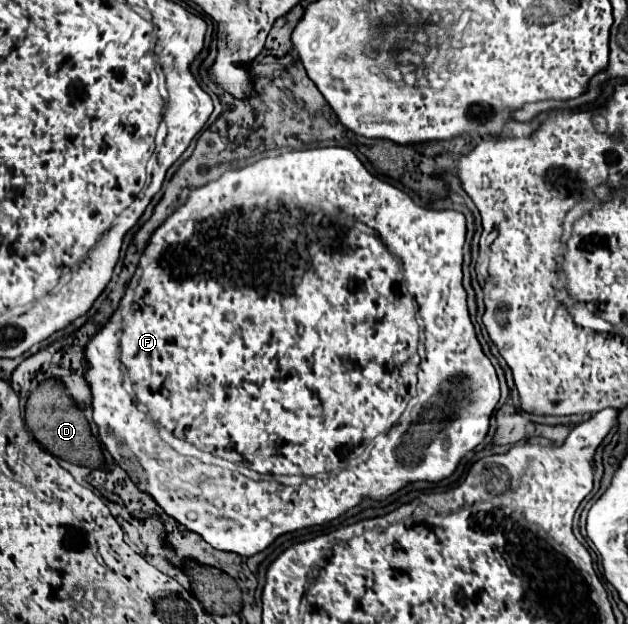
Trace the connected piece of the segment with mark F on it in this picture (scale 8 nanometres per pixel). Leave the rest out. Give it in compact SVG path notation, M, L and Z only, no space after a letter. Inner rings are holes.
M332 146L332 147L321 147L321 149L307 149L307 151L287 151L287 153L283 153L283 155L279 155L279 157L269 157L269 159L261 159L261 161L257 161L257 163L253 163L253 165L249 165L249 167L243 167L243 169L231 169L231 171L227 171L227 173L225 173L225 175L223 175L223 177L221 177L221 179L217 179L217 181L213 181L213 183L209 183L209 185L205 185L205 187L199 187L199 189L195 189L195 191L193 191L193 193L191 193L191 195L189 195L189 201L187 201L187 203L185 203L185 205L183 205L183 207L179 207L179 209L175 209L175 213L173 213L173 217L169 217L169 221L165 221L165 223L163 223L163 225L161 225L161 227L159 227L159 229L157 229L157 233L153 233L153 237L151 237L151 239L149 239L149 243L148 243L148 244L147 244L147 247L146 247L146 248L145 248L145 251L143 251L143 253L142 253L142 255L141 255L141 258L140 258L140 262L139 262L139 265L138 265L138 266L137 266L137 269L136 269L136 271L135 271L135 273L134 273L134 275L133 275L133 277L132 277L132 278L131 278L131 280L130 280L130 281L135 281L135 285L133 285L133 283L131 283L131 287L129 287L129 289L127 289L127 293L125 293L125 297L123 297L123 301L121 301L121 305L119 305L119 309L117 309L117 311L115 311L115 315L113 315L113 317L111 317L111 319L109 319L109 323L107 323L107 325L105 325L105 327L103 327L103 329L101 329L101 331L99 331L99 333L97 333L97 335L95 335L95 337L93 337L93 339L91 339L91 341L89 341L89 345L87 345L87 349L85 349L85 357L87 357L87 361L89 361L89 371L87 371L87 373L85 373L85 379L87 379L87 381L89 381L89 385L91 385L91 393L93 393L93 419L95 419L95 423L97 423L97 425L99 425L99 437L101 437L101 443L103 443L103 445L105 445L105 447L107 447L107 451L109 451L109 453L111 453L111 457L113 457L113 459L115 459L115 461L117 461L117 463L119 463L119 465L121 465L121 467L123 467L123 469L125 469L125 471L127 471L127 473L129 473L129 477L131 477L131 479L133 479L133 481L135 481L135 483L137 483L137 487L139 487L139 489L141 489L141 491L147 491L147 493L149 493L149 495L151 495L151 497L153 497L153 499L155 499L155 501L157 501L157 503L159 503L159 505L161 505L161 507L163 507L163 511L165 511L165 513L167 513L167 515L171 515L171 517L175 517L175 519L177 519L177 521L179 521L179 523L181 523L181 525L185 525L185 527L187 527L187 529L189 529L189 531L195 531L195 533L199 533L199 535L201 535L201 537L203 537L203 539L205 539L205 541L207 541L207 543L209 543L209 545L211 545L211 547L215 547L215 549L223 549L223 551L233 551L233 553L239 553L239 555L243 555L243 557L251 557L251 555L255 555L255 553L259 553L259 551L263 551L263 549L265 549L265 547L269 547L269 545L271 545L271 543L273 543L273 541L275 541L275 539L277 539L277 537L279 537L279 535L283 535L283 533L287 533L287 531L295 531L295 529L303 529L303 527L311 527L311 525L321 525L321 523L325 523L325 521L331 521L331 519L335 519L335 517L339 517L339 515L341 515L341 513L345 513L345 511L347 511L347 509L351 509L351 507L355 507L355 505L357 505L357 503L359 503L359 501L361 501L361 499L363 499L363 497L373 497L373 499L385 499L385 497L389 497L389 495L391 495L391 493L395 493L395 491L397 491L397 489L401 489L401 487L405 487L405 485L407 485L407 483L411 483L411 481L441 481L441 479L445 479L445 477L449 477L449 475L451 475L451 473L453 473L453 471L455 471L455 467L457 467L457 463L459 463L459 461L461 461L461 459L463 459L463 455L465 455L465 453L469 453L469 451L471 451L471 449L475 449L475 447L477 447L477 445L479 445L479 443L481 443L481 441L483 441L483 439L485 439L485 437L487 437L487 433L489 433L489 419L491 419L491 415L493 415L493 411L495 411L495 405L497 405L497 401L499 401L499 379L497 379L497 373L495 373L495 367L493 367L493 365L491 365L491 361L489 361L489 359L487 359L487 355L485 355L485 353L483 353L483 349L481 349L481 343L479 343L479 339L477 339L477 335L475 335L475 327L473 327L473 323L471 323L471 319L469 319L469 311L468 311L468 306L467 306L467 293L465 293L465 289L463 289L463 284L462 284L462 281L461 281L461 279L463 279L463 271L461 271L461 265L463 265L463 245L465 245L465 233L467 233L467 231L465 231L465 217L463 217L463 213L459 213L459 211L431 211L431 209L427 209L427 207L419 207L419 205L415 205L415 203L413 203L413 199L411 199L411 197L409 197L409 195L407 195L407 193L405 193L405 191L401 191L401 189L397 189L397 187L393 187L393 185L391 185L391 183L387 183L387 181L381 181L381 179L379 179L379 177L375 177L375 175L371 175L371 173L369 173L369 171L367 171L367 169L365 169L365 165L363 165L363 163L361 163L361 161L359 161L359 157L357 157L357 155L355 155L355 153L353 153L353 151L351 151L351 149L345 149L345 147L336 147L336 146ZM405 283L407 283L407 289L409 289L409 287L417 287L417 309L415 309L415 299L413 299L413 295L411 295L411 291L407 291L407 289L405 289ZM121 313L129 313L129 315L127 315L127 317L125 317L125 319L123 319L123 335L121 335ZM417 323L419 323L419 327L421 327L421 339L423 339L423 345L425 345L425 359L423 359L423 361L421 361L421 357L419 357L419 353L417 353L417 341L419 341L419 329L417 329ZM121 361L123 361L123 365L125 365L125 367L127 367L127 371L129 371L129 377L131 377L131 381L133 381L133 391L135 391L135 395L137 395L137 399L139 399L139 401L141 401L141 403L145 403L145 405L147 405L147 413L149 413L149 415L147 415L147 413L143 413L143 411L139 411L139 407L137 407L137 403L135 403L135 399L133 399L133 395L131 395L131 393L127 393L127 391L125 391L125 389L123 389L123 371L125 371L125 369L121 369ZM419 361L421 361L421 369L423 369L423 371L425 371L425 373L427 373L427 377L429 377L429 385L427 385L427 391L425 391L425 393L429 393L429 395L427 395L427 401L425 401L425 403L421 403L421 409L417 409L417 413L413 413L413 421L411 421L411 425L407 425L407 427L403 427L403 425L399 425L399 419L401 419L401 415L403 415L403 411L405 411L405 409L407 409L407 403L409 403L409 399L411 399L411 397L413 397L413 395L415 395L415 391L417 391L417 367L419 367ZM155 421L157 421L157 423L161 423L161 425L165 425L165 427L167 427L167 429L169 429L169 431L173 431L173 433L175 433L175 435L177 435L177 437L185 437L185 439L187 439L187 441L189 441L189 443L188 443L188 442L187 442L187 441L185 441L185 440L183 440L183 439L179 439L179 438L177 438L177 437L176 437L176 436L175 436L175 435L174 435L174 434L173 434L173 433L172 433L172 432L169 432L169 431L168 431L168 430L166 430L166 429L165 429L165 428L163 428L163 427L161 427L161 426L159 426L159 425L158 425L158 427L159 427L159 431L158 431L158 427L157 427L157 424L156 424L156 423L155 423ZM417 429L425 429L425 439L417 439ZM196 447L199 447L199 449L203 449L203 451L211 451L211 453L215 453L215 455L221 455L221 457L225 457L225 459L231 459L231 461L233 461L233 459L237 459L237 461L239 461L239 463L249 463L249 467L251 467L251 468L249 468L249 467L248 467L248 466L246 466L246 465L243 465L243 464L238 464L238 463L228 463L228 465L229 465L229 466L234 466L234 467L235 467L235 469L237 469L237 470L238 470L238 471L239 471L239 472L240 472L240 473L237 473L237 471L235 471L235 473L225 473L225 471L221 471L221 469L219 469L219 467L215 467L215 465L219 465L219 466L221 466L221 458L220 458L220 457L218 457L218 456L215 456L215 455L212 455L212 454L211 454L211 453L207 453L207 452L203 452L203 451L201 451L201 450L199 450L199 449L197 449L197 448L196 448ZM337 461L345 461L345 462L344 462L344 466L343 466L343 468L341 468L341 469L338 469L338 470L337 470L337 471L336 471L336 472L334 472L334 473L333 473L333 472L332 472L332 473L330 473L330 477L329 477L329 478L327 478L327 479L323 479L323 480L320 480L320 479L318 479L318 478L317 478L317 477L316 477L316 476L314 476L314 477L313 477L313 475L317 475L317 473L323 473L323 472L325 472L325 471L326 471L326 469L327 469L327 467L329 467L329 464L331 464L331 465L332 465L332 464L333 464L333 465L337 465ZM258 473L261 473L261 475L307 475L307 477L306 477L306 481L305 481L305 482L303 482L303 483L301 483L301 485L299 485L299 487L293 487L293 485L287 485L287 487L285 487L285 485L281 485L281 483L277 483L277 481L273 481L273 479L268 479L268 477L260 477L260 475L259 475L259 474L258 474Z

